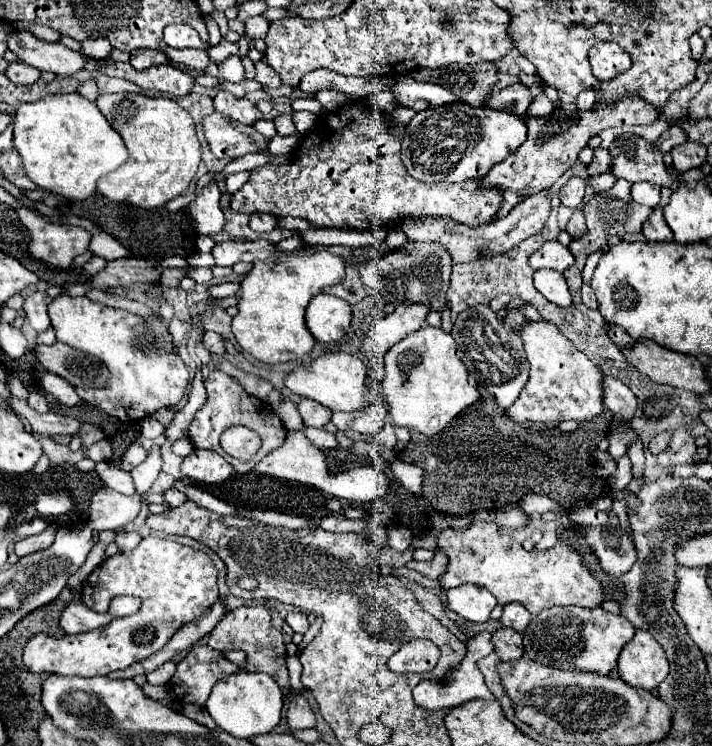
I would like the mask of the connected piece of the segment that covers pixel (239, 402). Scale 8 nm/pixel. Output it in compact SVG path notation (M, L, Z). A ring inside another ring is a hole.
M215 369L209 374L207 379L204 379L204 387L208 394L208 401L206 401L206 405L202 409L196 411L196 415L194 415L194 419L192 419L190 427L188 427L190 441L194 443L196 449L212 449L212 451L220 453L222 457L228 459L228 463L232 465L232 469L236 473L244 474L252 471L254 465L262 457L266 457L272 449L276 449L276 447L280 447L284 443L284 439L286 439L286 427L282 425L280 417L270 409L270 405L266 401L260 401L260 399L248 395L232 377L228 377L224 372ZM232 425L246 425L246 427L254 429L258 435L262 435L264 443L262 443L262 447L260 447L260 451L256 453L254 459L250 459L250 461L236 461L234 457L230 457L228 453L224 453L224 449L220 447L220 443L218 443L220 435L228 427L232 427Z

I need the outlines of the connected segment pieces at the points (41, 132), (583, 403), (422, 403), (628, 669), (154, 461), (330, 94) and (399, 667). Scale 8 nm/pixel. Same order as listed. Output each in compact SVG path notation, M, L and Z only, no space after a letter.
M78 93L48 95L36 103L24 103L14 117L14 147L18 149L26 175L44 191L62 195L66 199L88 199L96 191L96 181L118 169L128 157L122 137L110 127L96 103L80 97Z
M530 323L522 331L526 359L530 363L530 377L512 403L510 417L518 423L522 421L542 421L542 423L562 423L568 419L574 421L592 421L602 409L602 371L578 351L554 325Z
M422 325L420 331L410 333L386 353L382 387L390 403L390 417L394 413L394 423L416 429L428 437L442 431L462 409L480 399L480 393L468 381L464 363L456 359L456 343L452 335L430 325Z
M636 631L634 639L628 641L620 653L618 673L628 685L652 691L668 675L666 653L650 633Z
M152 447L152 453L146 457L146 461L140 463L130 473L134 479L134 485L136 485L136 493L138 495L146 493L152 487L158 473L160 473L160 447Z
M318 91L318 95L314 95L322 107L326 107L328 111L336 111L338 107L342 107L346 103L346 95L340 93L340 91Z
M412 639L404 643L388 661L388 667L394 673L426 673L430 671L440 657L438 647L428 639Z

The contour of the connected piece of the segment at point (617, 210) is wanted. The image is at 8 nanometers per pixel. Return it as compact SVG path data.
M618 179L616 185L608 191L600 191L596 193L586 205L584 205L584 219L586 219L586 225L588 225L588 233L580 239L574 239L568 247L572 251L572 255L576 257L576 263L564 273L564 279L568 283L568 289L572 293L572 299L574 299L574 305L578 307L582 303L580 299L580 285L582 285L582 269L584 269L584 263L588 259L588 255L600 251L606 241L614 235L626 235L626 233L638 233L642 229L642 223L650 217L652 209L650 207L642 207L638 203L634 203L634 199L630 197L630 187L632 183L628 183L626 179Z

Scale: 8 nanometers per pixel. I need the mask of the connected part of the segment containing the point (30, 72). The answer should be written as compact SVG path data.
M10 63L8 71L6 71L8 79L20 85L28 85L28 83L36 83L40 79L40 71L34 67L26 67L24 63Z

